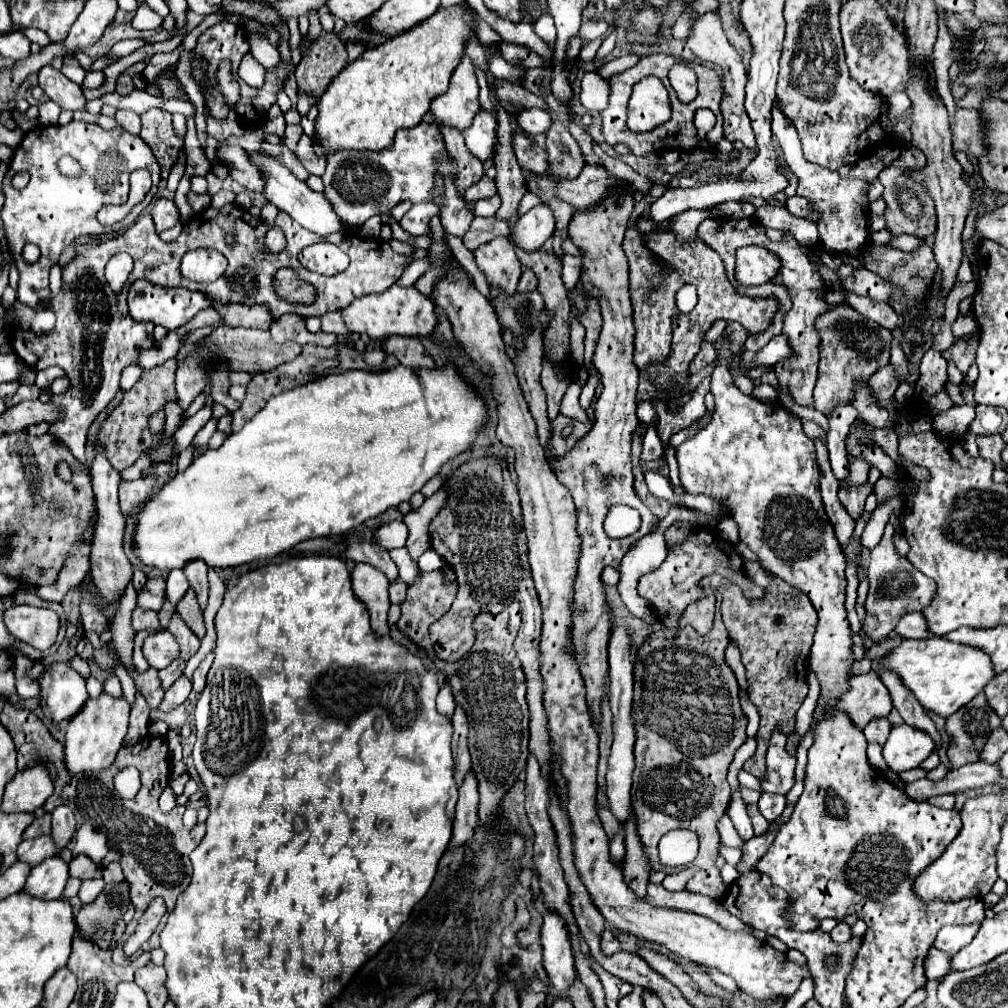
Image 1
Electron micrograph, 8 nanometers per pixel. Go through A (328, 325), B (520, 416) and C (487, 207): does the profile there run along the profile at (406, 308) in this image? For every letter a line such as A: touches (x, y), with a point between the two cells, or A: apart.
A: touches (344, 322)
B: touches (433, 302)
C: apart

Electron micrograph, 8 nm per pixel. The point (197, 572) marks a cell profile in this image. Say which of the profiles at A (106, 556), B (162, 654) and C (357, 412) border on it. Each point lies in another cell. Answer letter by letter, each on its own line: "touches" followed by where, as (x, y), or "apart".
A: apart
B: apart
C: touches (194, 559)

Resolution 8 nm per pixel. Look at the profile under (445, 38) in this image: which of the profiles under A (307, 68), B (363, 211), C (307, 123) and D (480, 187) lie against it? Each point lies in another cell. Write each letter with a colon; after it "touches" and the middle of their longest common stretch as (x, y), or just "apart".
A: touches (332, 80)
B: touches (370, 149)
C: touches (316, 121)
D: apart

